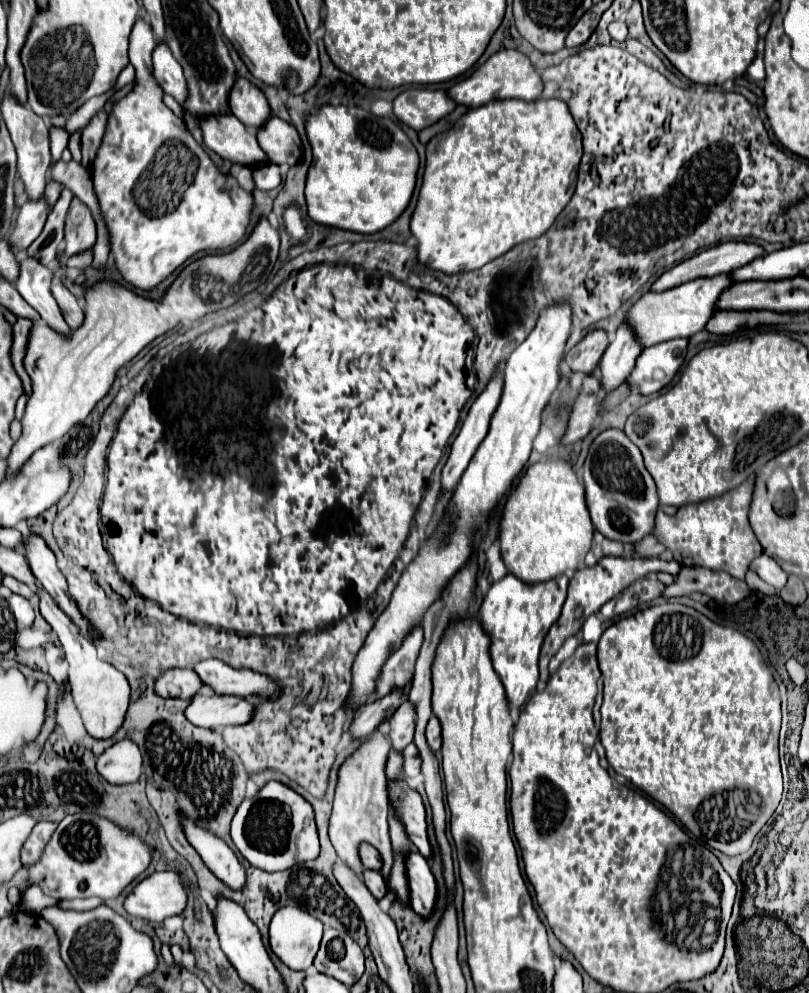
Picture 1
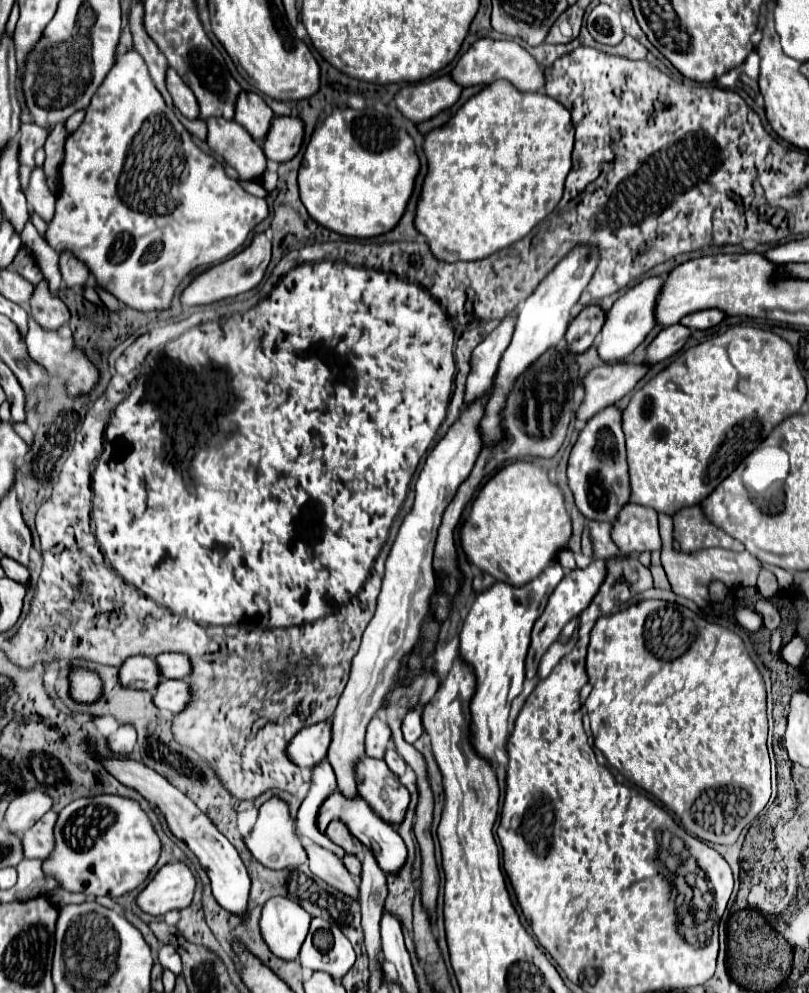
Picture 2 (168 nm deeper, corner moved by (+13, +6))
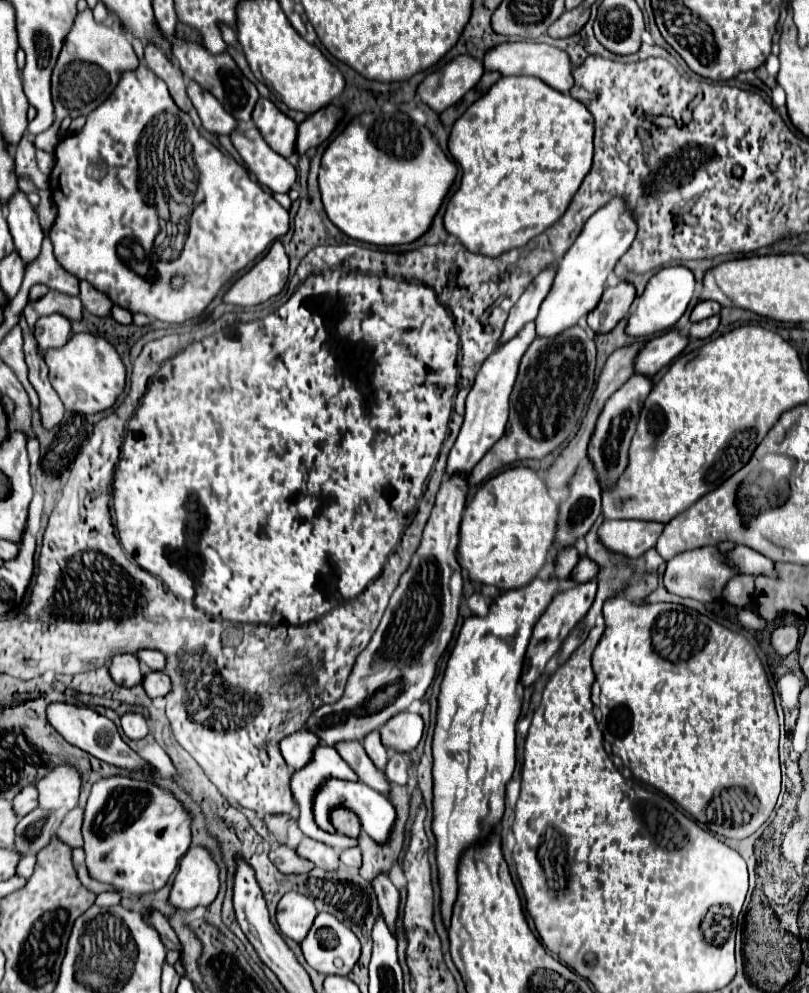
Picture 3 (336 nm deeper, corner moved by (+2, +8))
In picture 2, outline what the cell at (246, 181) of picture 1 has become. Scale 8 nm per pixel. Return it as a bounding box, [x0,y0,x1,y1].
[239,180,267,198]

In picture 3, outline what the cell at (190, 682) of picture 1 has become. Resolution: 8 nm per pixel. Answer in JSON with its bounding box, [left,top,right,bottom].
[108,654,144,686]

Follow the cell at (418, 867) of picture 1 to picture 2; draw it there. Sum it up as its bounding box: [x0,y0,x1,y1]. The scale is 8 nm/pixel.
[319,794,407,874]

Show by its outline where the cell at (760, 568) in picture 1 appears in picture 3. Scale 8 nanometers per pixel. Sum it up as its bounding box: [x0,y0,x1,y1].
[664,546,736,602]

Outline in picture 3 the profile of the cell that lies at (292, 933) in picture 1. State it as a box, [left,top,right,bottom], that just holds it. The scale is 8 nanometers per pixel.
[276,892,316,942]

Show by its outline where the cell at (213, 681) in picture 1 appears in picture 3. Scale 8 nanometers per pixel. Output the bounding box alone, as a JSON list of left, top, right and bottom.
[136,650,164,670]

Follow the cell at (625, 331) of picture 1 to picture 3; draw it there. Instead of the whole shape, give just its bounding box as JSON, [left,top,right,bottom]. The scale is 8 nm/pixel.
[626,266,696,338]

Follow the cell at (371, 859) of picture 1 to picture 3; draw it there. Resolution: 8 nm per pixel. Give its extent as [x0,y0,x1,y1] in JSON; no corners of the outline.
[330,808,362,838]

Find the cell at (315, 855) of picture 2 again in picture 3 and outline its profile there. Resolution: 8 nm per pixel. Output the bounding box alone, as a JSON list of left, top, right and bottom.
[296,838,340,870]

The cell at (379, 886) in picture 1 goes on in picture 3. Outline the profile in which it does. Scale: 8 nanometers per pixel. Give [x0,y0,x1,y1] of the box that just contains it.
[340,848,362,868]

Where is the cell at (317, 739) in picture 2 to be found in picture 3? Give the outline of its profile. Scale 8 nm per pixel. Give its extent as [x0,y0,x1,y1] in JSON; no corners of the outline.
[280,730,318,770]

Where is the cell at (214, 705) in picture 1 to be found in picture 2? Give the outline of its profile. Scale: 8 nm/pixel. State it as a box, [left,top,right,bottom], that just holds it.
[153,680,193,714]

